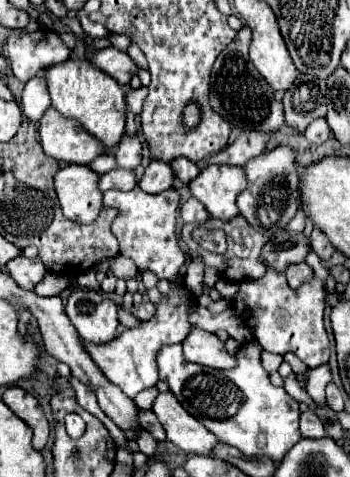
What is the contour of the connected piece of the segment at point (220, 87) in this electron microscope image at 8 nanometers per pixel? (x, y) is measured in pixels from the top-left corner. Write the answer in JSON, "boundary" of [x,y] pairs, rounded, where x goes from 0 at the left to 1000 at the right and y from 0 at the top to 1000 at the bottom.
{"boundary":[[[694,52],[677,65],[677,86],[654,90],[637,111],[620,119],[609,149],[603,149],[603,191],[597,212],[603,229],[626,237],[666,270],[711,270],[711,275],[751,275],[751,279],[786,279],[809,266],[809,220],[780,208],[780,187],[763,178],[763,170],[740,157],[740,149],[723,140],[706,99],[717,86],[717,61]]]}

